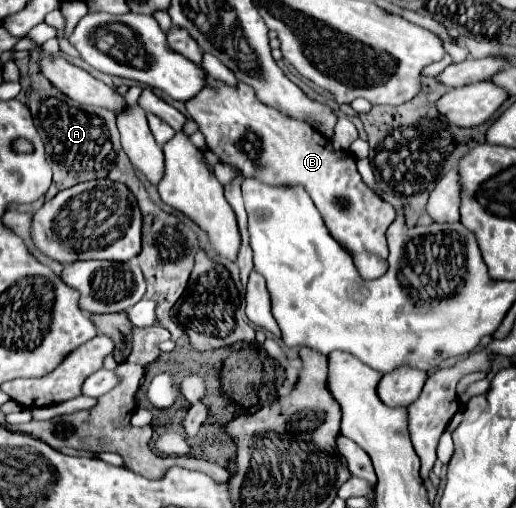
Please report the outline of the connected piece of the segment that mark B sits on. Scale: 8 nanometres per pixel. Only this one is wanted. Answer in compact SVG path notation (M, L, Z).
M206 75L206 86L201 94L185 102L185 106L189 118L199 124L199 130L207 140L207 148L213 150L221 162L237 166L243 176L255 176L263 182L269 180L269 184L305 186L331 236L353 252L359 274L365 280L385 274L389 256L385 232L395 220L395 208L365 186L351 152L337 152L331 140L309 124L265 106L257 100L253 88L243 82L233 88Z

